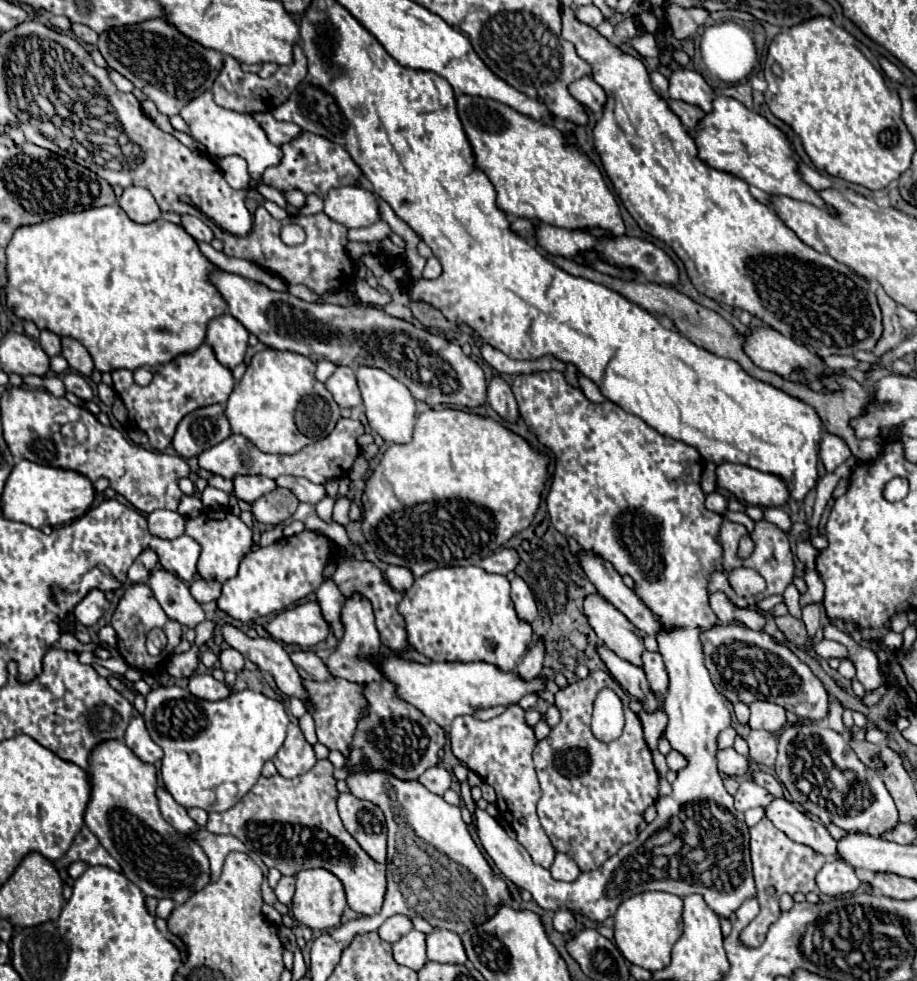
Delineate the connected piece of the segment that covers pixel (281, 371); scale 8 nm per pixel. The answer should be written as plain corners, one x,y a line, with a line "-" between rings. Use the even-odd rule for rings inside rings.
271,347
255,353
245,375
227,399
225,415
233,433
247,437
263,453
287,455
327,437
341,417
339,405
313,373
315,363
305,355

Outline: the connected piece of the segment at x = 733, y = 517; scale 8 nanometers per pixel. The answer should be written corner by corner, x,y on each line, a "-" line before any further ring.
727,511
727,513
723,513
723,519
729,519
729,521
733,521
733,523
745,525
749,534
754,530
755,522
751,521
745,513
733,513
733,511

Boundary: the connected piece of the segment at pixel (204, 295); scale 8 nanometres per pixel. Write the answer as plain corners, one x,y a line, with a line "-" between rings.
107,205
107,207
95,207
95,209
85,209
81,213
67,213
53,217
49,221
41,221
37,225
25,225
17,227
13,239
7,245
7,285
5,285
5,295
7,295
7,309
13,311
17,317
25,321
33,321
41,331
47,329
51,333
57,333
59,337
73,337
77,339
93,357
97,371
101,373
113,373
117,369
139,369
139,367
153,367
155,363
169,363
173,357
181,353
189,353
197,349
205,341
205,331
207,323
213,317
219,317
227,311
227,305
219,291
209,283
209,273
215,269
215,265
203,257
203,253
197,247
197,241
179,225
173,225
165,219
157,219
153,223
141,225
135,223
127,217
127,213
119,205

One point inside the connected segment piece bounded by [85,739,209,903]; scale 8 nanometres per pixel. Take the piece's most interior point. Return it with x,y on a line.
123,813

